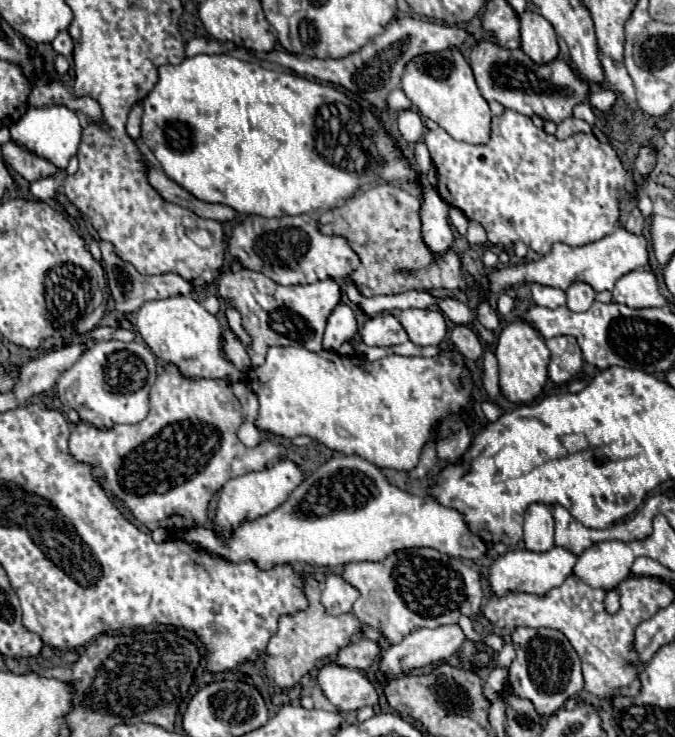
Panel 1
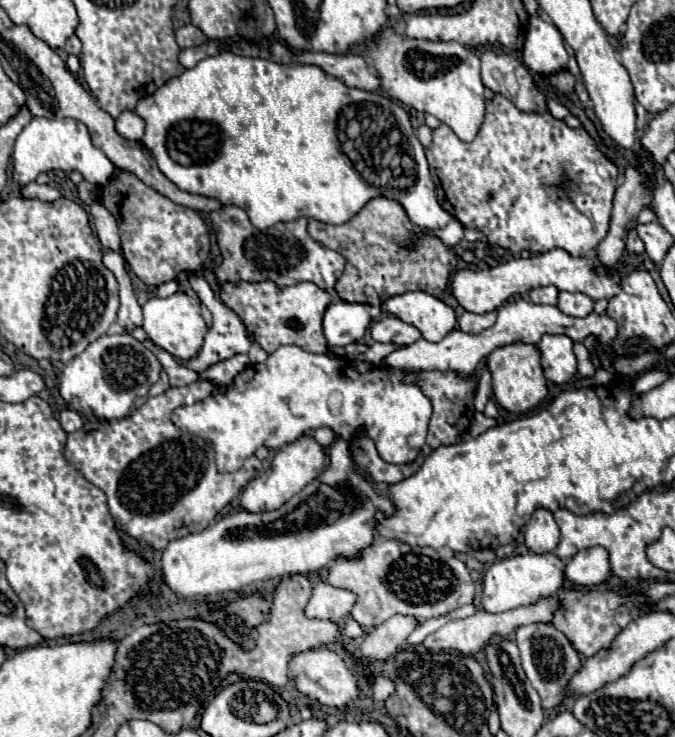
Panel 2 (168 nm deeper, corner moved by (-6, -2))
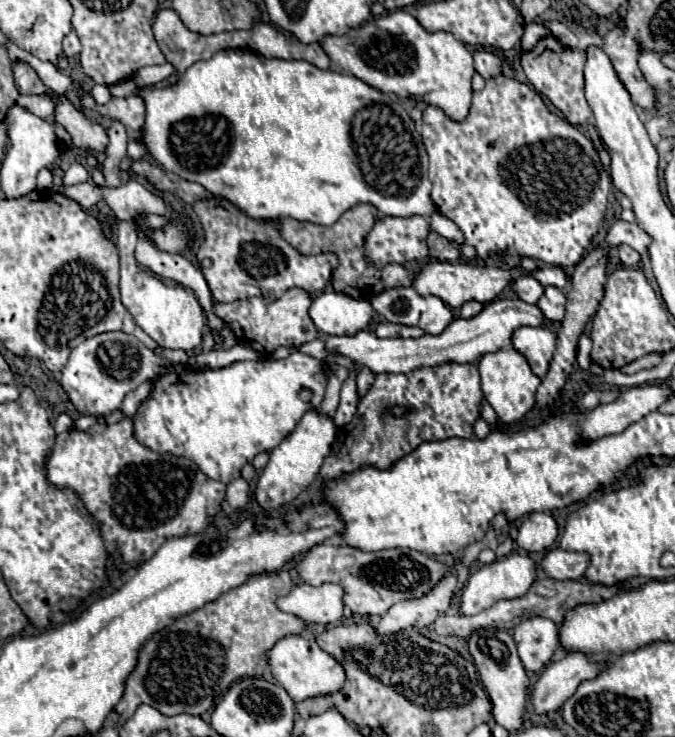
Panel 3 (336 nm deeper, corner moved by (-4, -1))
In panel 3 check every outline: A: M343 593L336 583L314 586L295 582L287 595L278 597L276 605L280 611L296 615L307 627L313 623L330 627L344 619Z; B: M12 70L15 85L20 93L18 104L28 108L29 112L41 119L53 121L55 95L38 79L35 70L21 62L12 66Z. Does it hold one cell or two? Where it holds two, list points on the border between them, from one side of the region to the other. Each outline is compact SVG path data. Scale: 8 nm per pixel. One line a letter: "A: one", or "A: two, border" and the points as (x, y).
A: one
B: two, border (49, 92), (42, 91), (38, 94), (23, 94), (20, 96)

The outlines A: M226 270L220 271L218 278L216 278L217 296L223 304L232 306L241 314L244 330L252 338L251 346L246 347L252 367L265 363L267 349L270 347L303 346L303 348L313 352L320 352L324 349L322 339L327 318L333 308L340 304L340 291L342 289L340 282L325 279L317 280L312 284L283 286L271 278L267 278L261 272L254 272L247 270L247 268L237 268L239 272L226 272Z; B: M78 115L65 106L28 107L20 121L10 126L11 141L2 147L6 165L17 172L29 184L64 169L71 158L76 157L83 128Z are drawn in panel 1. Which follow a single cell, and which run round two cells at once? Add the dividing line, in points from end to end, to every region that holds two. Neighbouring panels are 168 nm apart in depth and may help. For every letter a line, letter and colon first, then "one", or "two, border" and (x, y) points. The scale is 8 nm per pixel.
A: one
B: two, border (11, 141), (50, 161), (57, 169)

